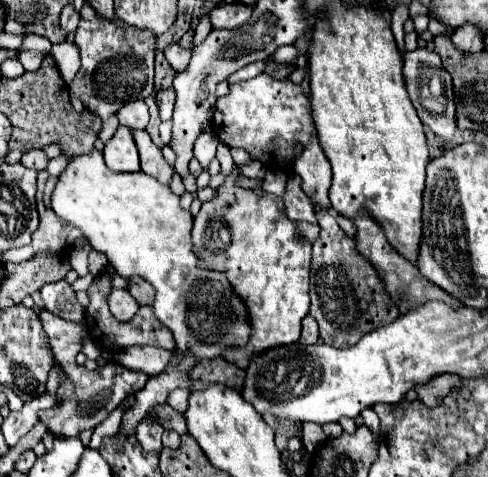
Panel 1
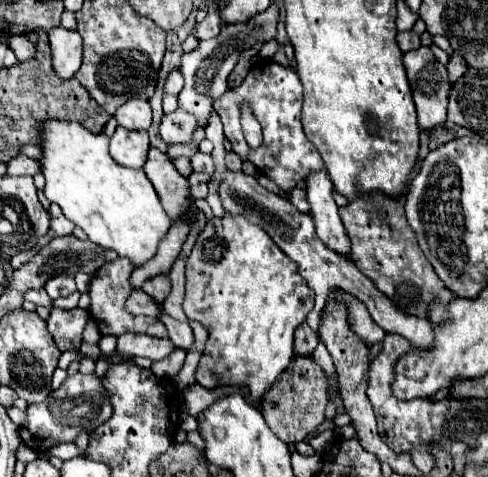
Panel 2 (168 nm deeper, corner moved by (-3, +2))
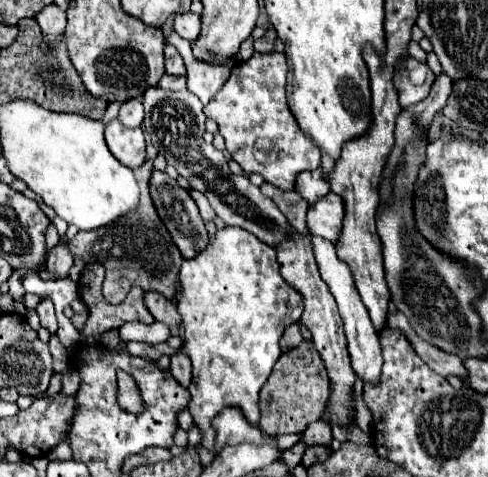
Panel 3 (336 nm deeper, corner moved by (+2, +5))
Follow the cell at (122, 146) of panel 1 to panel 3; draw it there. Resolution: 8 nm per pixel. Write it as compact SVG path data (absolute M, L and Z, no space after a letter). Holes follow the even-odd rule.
M111 119L105 125L105 139L109 151L129 169L137 169L145 161L145 137L143 131L121 125L119 119Z

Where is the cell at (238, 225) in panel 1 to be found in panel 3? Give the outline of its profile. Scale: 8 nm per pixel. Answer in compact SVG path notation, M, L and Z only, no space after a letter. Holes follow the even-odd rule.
M225 227L217 231L205 251L201 251L195 259L183 261L179 283L181 293L177 297L177 307L185 323L185 343L181 345L181 351L193 363L189 413L193 415L195 427L201 431L201 447L215 451L215 429L211 421L223 409L239 407L249 423L259 423L259 391L267 383L267 377L281 355L279 339L289 325L301 319L303 303L301 295L297 295L297 291L281 279L275 249L239 227Z

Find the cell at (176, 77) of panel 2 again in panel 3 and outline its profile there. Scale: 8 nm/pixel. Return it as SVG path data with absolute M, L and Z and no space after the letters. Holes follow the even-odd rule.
M167 43L165 47L165 71L169 75L185 75L185 65L183 65L183 57L179 55L179 51Z

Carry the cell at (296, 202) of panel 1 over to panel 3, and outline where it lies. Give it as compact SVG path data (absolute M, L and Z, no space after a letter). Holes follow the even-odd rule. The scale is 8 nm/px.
M321 167L315 169L315 171L301 171L297 175L297 185L295 185L295 191L307 199L309 203L315 203L317 199L325 197L325 193L329 193L329 185L323 177L323 171Z

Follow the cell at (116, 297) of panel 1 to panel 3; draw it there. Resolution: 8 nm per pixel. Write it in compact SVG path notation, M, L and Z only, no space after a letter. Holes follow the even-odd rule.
M147 291L147 293L145 293L145 305L149 307L151 315L153 315L157 321L167 323L169 327L179 327L179 325L181 325L181 315L179 315L177 307L175 307L169 299L165 299L161 293Z

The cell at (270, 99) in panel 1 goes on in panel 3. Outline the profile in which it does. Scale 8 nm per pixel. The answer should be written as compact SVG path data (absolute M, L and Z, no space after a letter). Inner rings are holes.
M273 51L273 53L253 53L251 59L241 61L241 63L235 65L231 77L221 87L221 91L203 107L203 113L207 115L207 119L213 119L219 125L219 133L225 139L227 151L241 165L241 169L245 173L259 173L271 185L275 185L283 191L293 191L297 173L315 171L321 165L321 151L313 143L313 139L309 139L299 129L293 113L287 107L285 77L287 77L287 61L285 61L283 53L277 53L277 51Z

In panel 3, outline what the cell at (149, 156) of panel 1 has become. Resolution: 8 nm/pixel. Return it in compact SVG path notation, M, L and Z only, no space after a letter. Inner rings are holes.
M153 171L153 175L151 175L151 197L153 197L153 203L159 211L159 217L167 225L167 229L173 237L173 243L179 247L183 259L193 259L197 253L201 253L209 243L209 235L207 235L205 223L199 215L199 209L197 209L195 201L191 199L189 191L181 189L177 185L177 181L171 179L167 173Z

